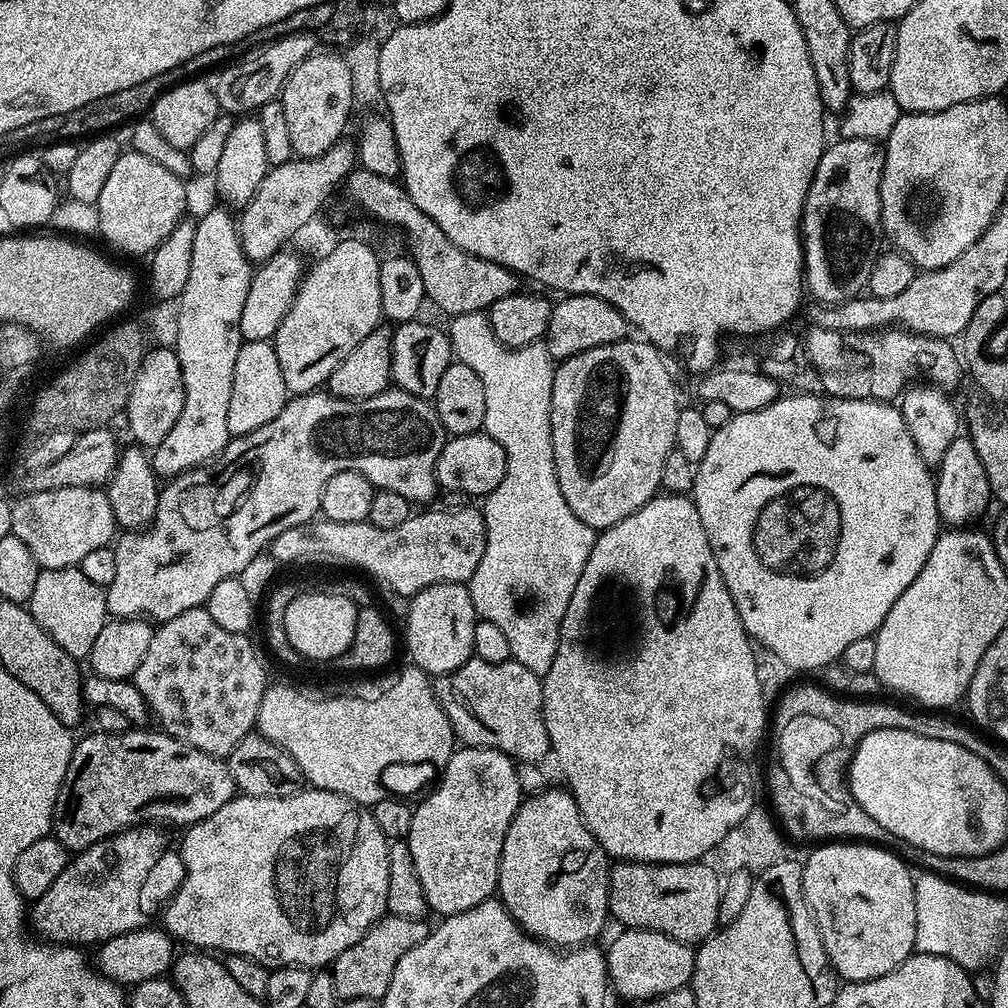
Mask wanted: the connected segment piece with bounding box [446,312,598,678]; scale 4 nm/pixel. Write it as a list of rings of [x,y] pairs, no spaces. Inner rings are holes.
[[[484,312],[453,316],[449,324],[452,325],[447,325],[446,331],[448,340],[452,343],[453,357],[459,363],[470,366],[470,370],[474,370],[474,374],[478,374],[478,379],[482,381],[482,390],[486,394],[486,418],[483,431],[487,432],[490,438],[494,438],[494,442],[498,442],[498,446],[502,446],[502,450],[506,450],[506,474],[502,478],[502,482],[498,482],[496,489],[482,504],[484,521],[486,522],[486,550],[482,553],[482,562],[478,562],[478,570],[474,570],[472,577],[466,581],[466,587],[477,617],[494,622],[494,626],[498,626],[498,630],[502,630],[502,634],[506,634],[506,642],[510,642],[512,659],[518,661],[522,666],[526,666],[526,670],[530,670],[534,675],[542,678],[550,670],[550,662],[554,662],[554,654],[561,642],[560,624],[564,620],[564,611],[574,594],[574,586],[578,586],[582,566],[586,566],[586,558],[590,558],[590,550],[594,550],[594,542],[598,535],[597,529],[586,526],[586,522],[582,522],[582,518],[578,518],[578,514],[574,514],[574,510],[570,510],[570,506],[566,506],[566,498],[562,498],[562,490],[558,486],[558,474],[554,466],[554,450],[552,449],[552,427],[550,426],[550,398],[556,373],[554,361],[552,355],[548,353],[547,343],[544,342],[527,344],[521,348],[506,347],[496,337],[496,331],[492,328],[492,323]],[[523,600],[533,600],[533,604],[529,608],[520,608],[520,603]]]

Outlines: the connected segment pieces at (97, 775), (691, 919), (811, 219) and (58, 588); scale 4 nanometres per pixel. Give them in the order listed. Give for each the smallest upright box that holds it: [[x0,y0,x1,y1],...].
[[52,726,238,853],[608,862,722,946],[800,138,884,306],[26,566,110,662]]

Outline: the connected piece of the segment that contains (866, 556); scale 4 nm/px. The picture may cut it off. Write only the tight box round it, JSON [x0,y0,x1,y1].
[690,394,942,673]

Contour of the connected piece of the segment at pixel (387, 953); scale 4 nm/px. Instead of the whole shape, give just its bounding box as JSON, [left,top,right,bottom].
[330,915,430,1002]

